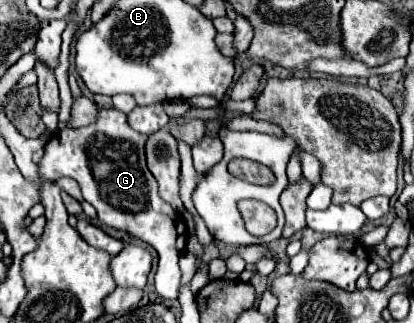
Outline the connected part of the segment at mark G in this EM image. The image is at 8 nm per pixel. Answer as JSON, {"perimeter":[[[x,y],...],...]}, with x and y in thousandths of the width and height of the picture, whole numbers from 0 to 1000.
{"perimeter":[[[242,334],[227,384],[184,402],[150,396],[116,433],[92,539],[126,563],[150,545],[179,551],[198,582],[203,619],[232,644],[246,693],[362,755],[382,780],[377,904],[391,923],[425,929],[440,854],[430,799],[444,780],[454,718],[440,669],[386,613],[382,570],[353,520],[353,433],[348,415],[314,396],[300,347],[280,334]]]}

